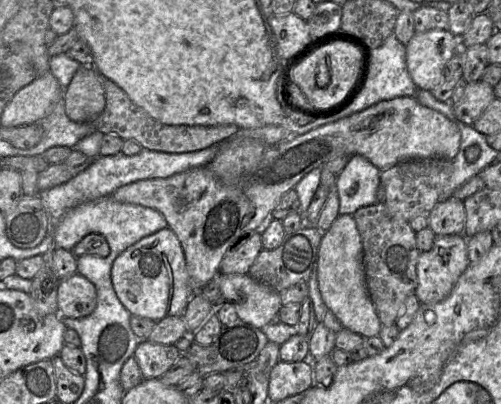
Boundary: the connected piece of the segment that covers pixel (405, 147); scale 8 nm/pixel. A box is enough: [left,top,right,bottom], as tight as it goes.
[110,97,461,292]

